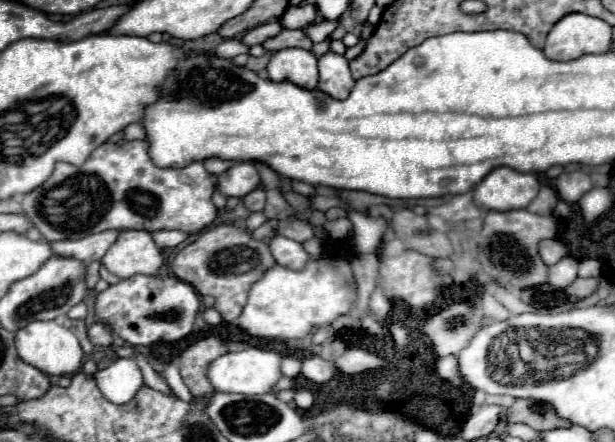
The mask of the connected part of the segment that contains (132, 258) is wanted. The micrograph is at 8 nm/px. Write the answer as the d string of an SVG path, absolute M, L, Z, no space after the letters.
M123 230L101 262L119 278L157 274L163 264L163 252L155 246L147 230Z

